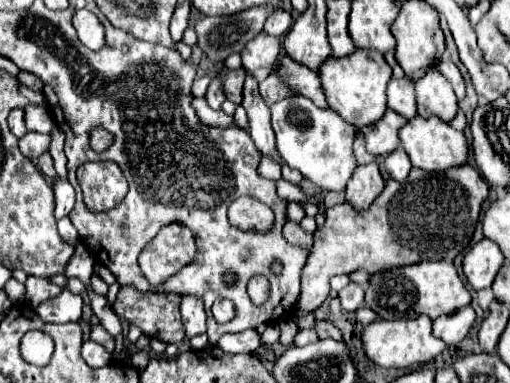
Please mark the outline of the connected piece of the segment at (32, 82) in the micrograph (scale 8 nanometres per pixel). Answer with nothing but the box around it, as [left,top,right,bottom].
[18,70,43,91]

